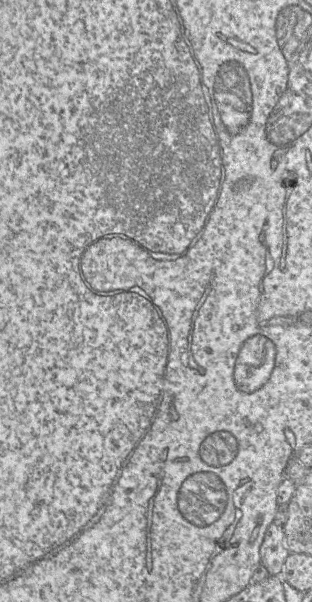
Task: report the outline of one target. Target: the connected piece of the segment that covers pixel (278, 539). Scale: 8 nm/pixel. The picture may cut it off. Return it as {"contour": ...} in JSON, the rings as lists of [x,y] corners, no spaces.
{"contour":[[[272,522],[260,546],[260,563],[268,570],[270,576],[280,576],[289,554],[283,525]]]}

